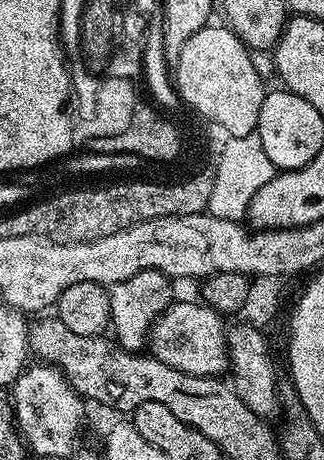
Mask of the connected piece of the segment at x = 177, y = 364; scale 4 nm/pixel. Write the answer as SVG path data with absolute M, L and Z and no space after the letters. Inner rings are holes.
M202 302L173 304L156 319L150 333L150 352L156 359L195 376L223 377L229 371L228 331L225 317Z

